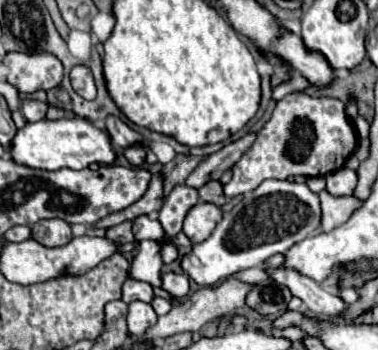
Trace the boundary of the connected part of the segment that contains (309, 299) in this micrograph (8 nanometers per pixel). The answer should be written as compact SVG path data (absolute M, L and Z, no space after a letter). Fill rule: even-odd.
M277 267L277 269L269 271L269 275L275 281L279 281L281 285L287 285L291 289L291 293L295 297L299 297L305 303L305 307L311 309L313 313L335 317L347 309L347 303L339 295L325 291L321 285L317 285L309 277L303 277L301 273L291 273L289 269Z

